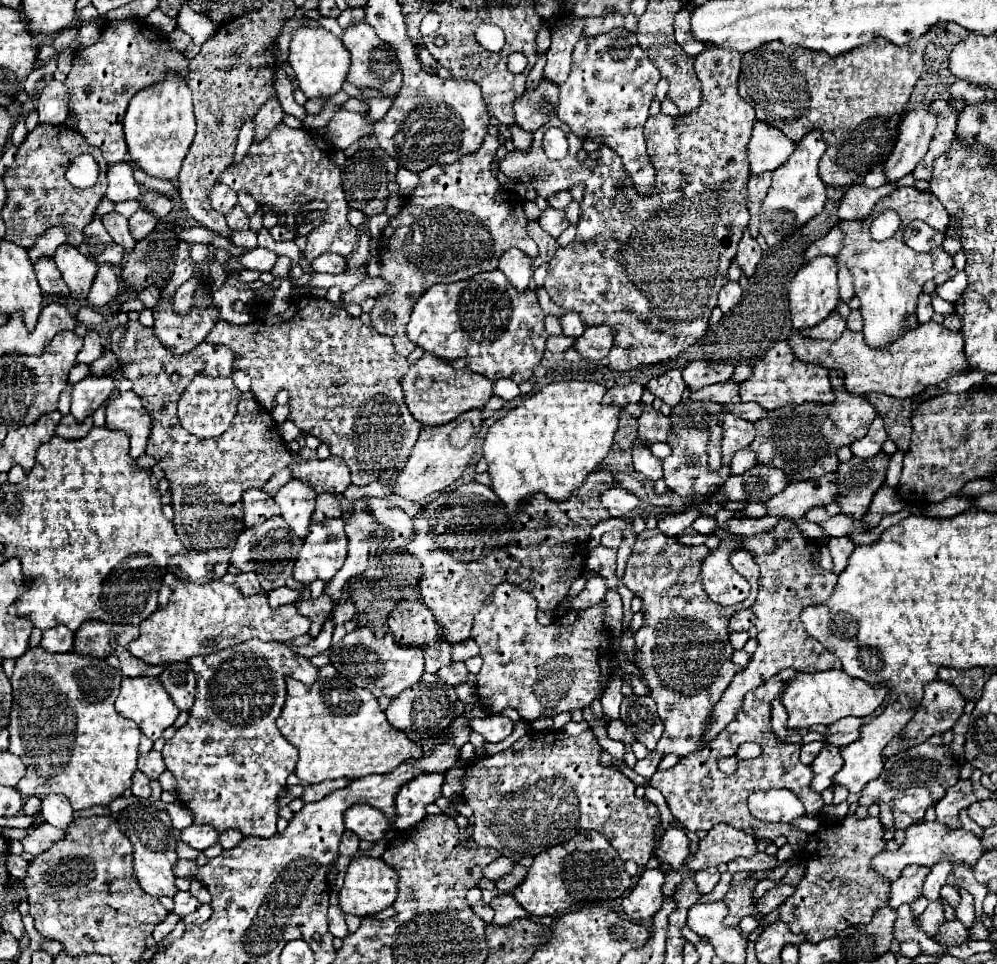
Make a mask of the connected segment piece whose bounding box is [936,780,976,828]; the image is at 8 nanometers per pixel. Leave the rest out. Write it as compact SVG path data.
M960 780L958 784L954 784L952 788L946 790L946 796L936 804L936 820L940 824L946 824L948 828L958 828L960 822L958 822L958 812L962 808L968 808L976 798L972 792L964 794L962 790L958 788L972 788L972 782L970 780Z

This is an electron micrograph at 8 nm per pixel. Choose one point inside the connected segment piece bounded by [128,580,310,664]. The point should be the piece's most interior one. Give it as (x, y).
(199, 619)

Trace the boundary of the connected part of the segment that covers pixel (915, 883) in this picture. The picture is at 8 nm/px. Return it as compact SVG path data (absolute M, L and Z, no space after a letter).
M908 866L896 882L890 886L890 908L898 908L900 904L912 904L922 894L922 884L930 868L924 866Z

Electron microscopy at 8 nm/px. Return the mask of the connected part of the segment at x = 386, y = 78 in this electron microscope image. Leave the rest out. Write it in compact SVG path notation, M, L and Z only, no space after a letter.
M356 22L356 24L348 26L340 40L348 48L350 58L352 58L346 80L358 88L362 88L362 86L380 88L380 90L384 90L386 96L396 96L396 92L400 90L400 84L402 84L402 70L400 70L398 58L394 56L394 48L390 48L390 44L384 44L382 40L378 40L378 34L366 22Z

